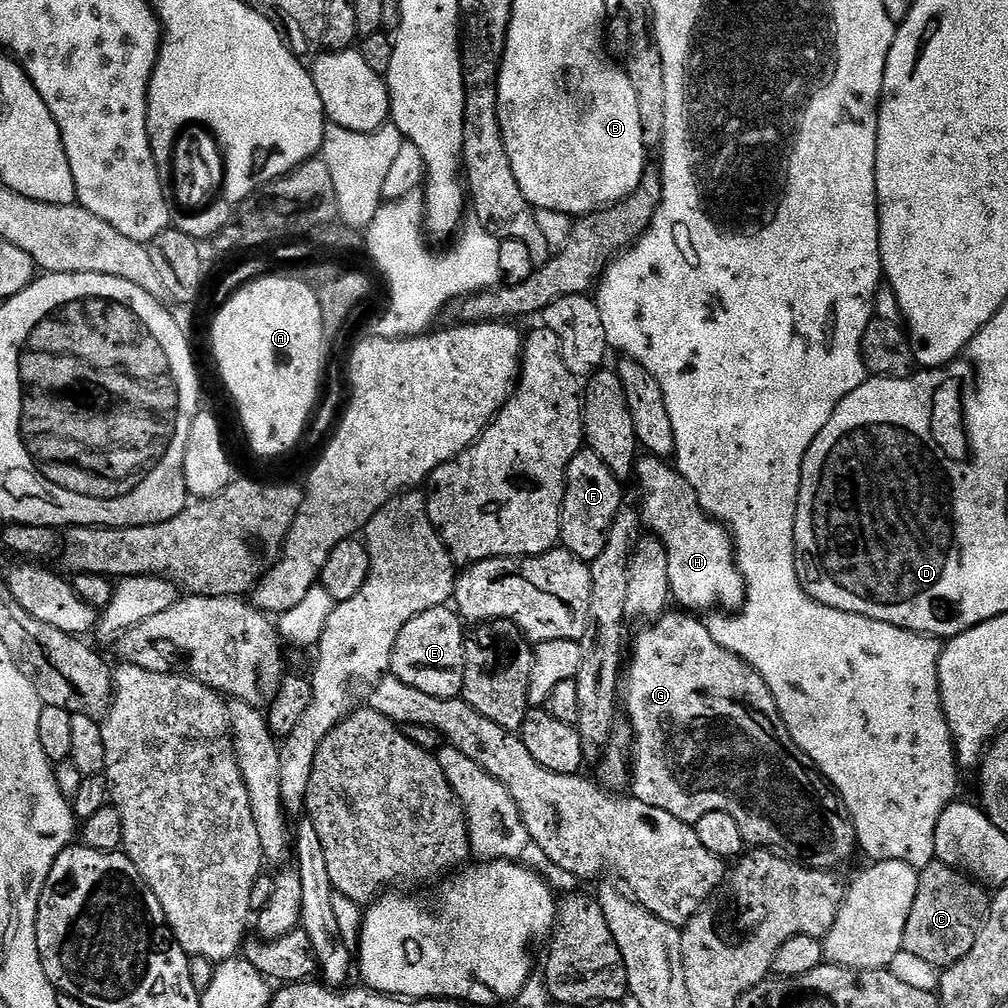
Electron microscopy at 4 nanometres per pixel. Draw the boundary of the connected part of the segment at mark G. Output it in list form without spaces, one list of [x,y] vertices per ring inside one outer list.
[[[669,610],[659,620],[651,621],[641,628],[644,629],[637,634],[636,645],[633,648],[631,645],[632,661],[629,664],[627,661],[626,675],[622,680],[622,708],[623,711],[624,708],[628,711],[626,720],[634,737],[634,743],[630,749],[631,795],[637,800],[646,802],[646,806],[658,806],[658,810],[666,810],[666,814],[674,814],[674,818],[693,826],[702,818],[706,818],[706,814],[715,812],[730,814],[730,818],[734,818],[734,822],[738,822],[738,828],[742,830],[745,845],[753,849],[779,850],[799,860],[801,864],[807,864],[810,868],[840,870],[840,867],[852,855],[857,855],[856,827],[852,824],[852,817],[848,814],[847,806],[833,791],[832,784],[820,773],[818,766],[796,745],[794,738],[788,733],[788,727],[770,694],[768,683],[745,660],[722,647],[710,634],[708,625],[703,619],[687,611]]]

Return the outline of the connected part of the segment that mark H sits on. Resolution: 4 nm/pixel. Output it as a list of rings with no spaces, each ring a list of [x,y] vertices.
[[[644,454],[636,461],[635,475],[644,487],[642,520],[651,535],[666,546],[670,558],[672,600],[692,614],[711,613],[716,603],[724,610],[740,610],[744,606],[744,575],[736,565],[736,549],[731,532],[720,521],[712,519],[698,502],[696,491],[667,459]]]

